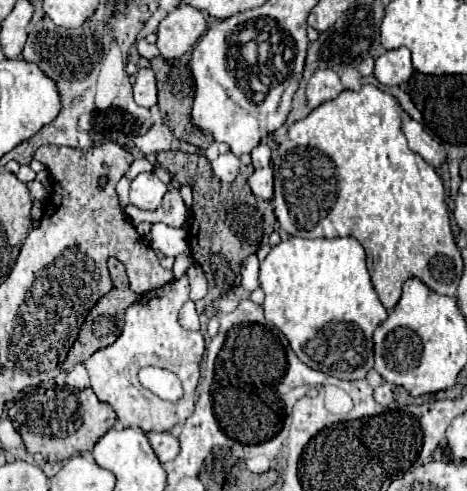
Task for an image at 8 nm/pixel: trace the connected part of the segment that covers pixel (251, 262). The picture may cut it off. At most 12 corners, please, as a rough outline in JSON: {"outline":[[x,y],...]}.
{"outline":[[258,258],[242,262],[242,288],[252,294],[258,282]]}

